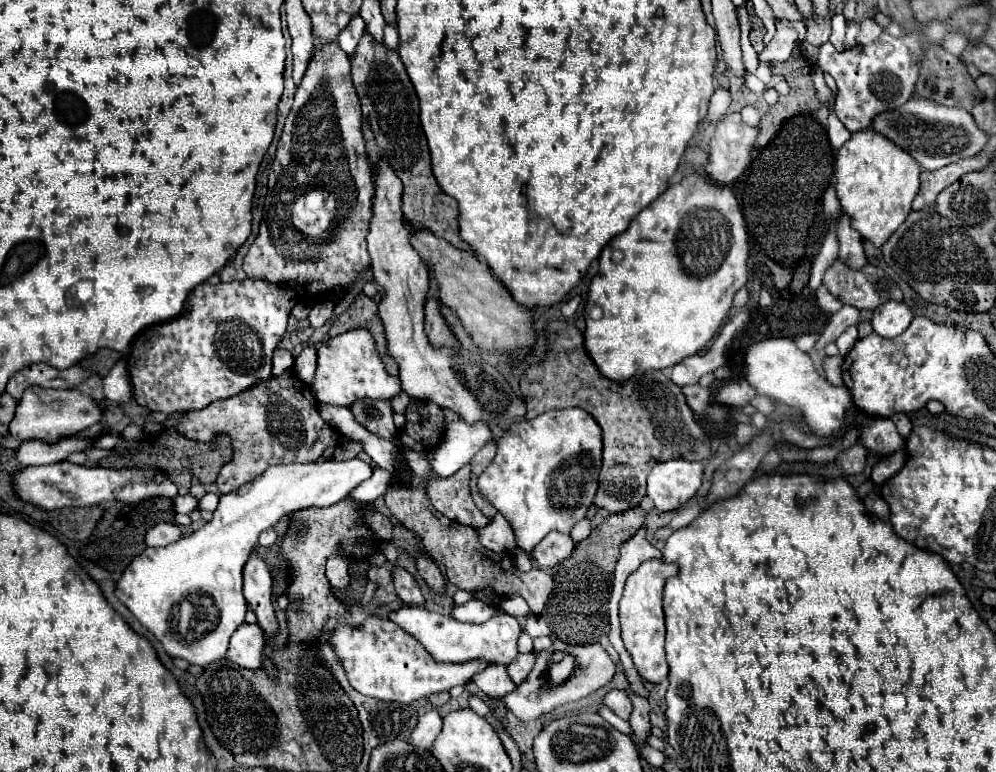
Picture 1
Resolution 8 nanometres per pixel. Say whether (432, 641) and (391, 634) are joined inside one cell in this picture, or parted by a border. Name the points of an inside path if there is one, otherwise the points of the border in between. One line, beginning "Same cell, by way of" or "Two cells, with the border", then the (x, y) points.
Two cells, with the border (389, 619), (415, 638), (416, 641), (419, 641), (423, 648), (438, 663), (461, 663), (474, 661), (474, 659), (482, 659), (482, 661), (490, 663)

